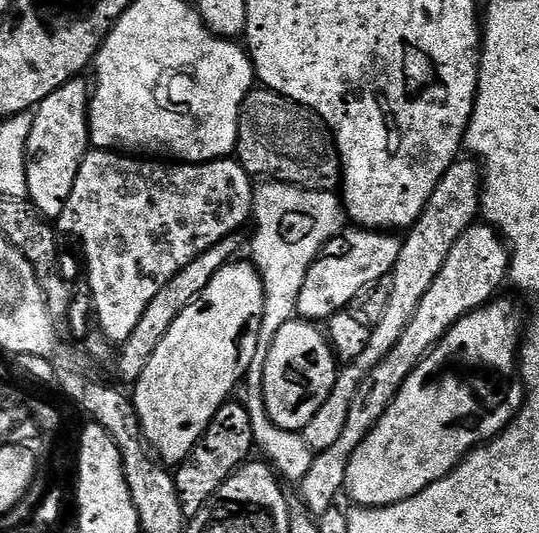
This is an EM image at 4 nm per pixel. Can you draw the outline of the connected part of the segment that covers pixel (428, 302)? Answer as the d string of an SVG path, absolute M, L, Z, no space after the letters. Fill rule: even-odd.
M487 223L471 225L466 231L462 231L458 243L450 250L446 263L442 263L442 271L430 283L430 291L418 303L418 311L414 311L414 319L402 331L402 339L394 343L394 351L362 379L362 387L358 387L358 395L354 395L354 403L350 403L350 416L346 419L346 428L326 451L315 454L313 465L307 471L306 477L298 483L298 496L304 500L305 507L313 515L319 515L330 511L337 504L336 496L344 493L346 483L346 467L350 467L350 459L354 459L354 451L362 447L362 439L374 431L378 419L386 415L390 403L402 391L402 383L410 379L410 375L422 363L429 351L458 323L467 313L473 313L475 309L483 309L497 296L496 288L510 277L512 253L503 237L493 226Z

